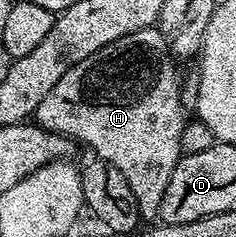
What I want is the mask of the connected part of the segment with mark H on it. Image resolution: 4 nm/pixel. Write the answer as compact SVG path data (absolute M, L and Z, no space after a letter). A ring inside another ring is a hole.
M156 26L139 29L130 36L119 37L67 69L67 73L55 82L51 91L39 102L35 112L38 127L65 135L78 144L86 143L94 156L115 165L115 169L127 177L127 185L131 185L131 193L135 193L137 208L145 221L156 220L160 216L167 181L171 181L171 173L183 154L181 134L185 131L185 111L181 108L176 66L178 64L161 30Z

